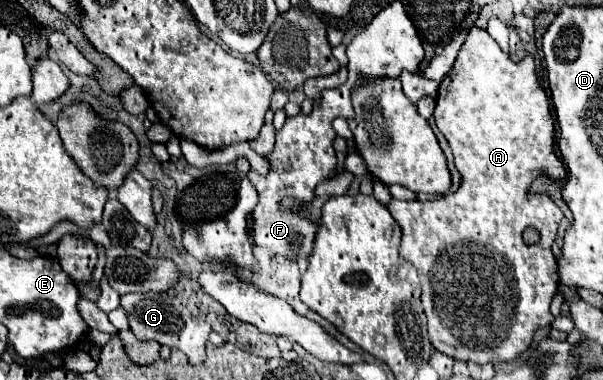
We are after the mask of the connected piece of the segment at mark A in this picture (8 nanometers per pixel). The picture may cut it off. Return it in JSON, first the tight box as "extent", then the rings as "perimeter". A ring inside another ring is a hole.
{"extent":[387,26,565,364],"perimeter":[[[473,26],[459,50],[459,56],[455,60],[455,66],[453,70],[441,80],[439,84],[439,90],[437,90],[437,104],[435,104],[435,124],[439,128],[439,132],[447,138],[449,146],[451,146],[451,152],[455,156],[455,166],[457,170],[461,172],[461,186],[457,188],[457,192],[449,194],[449,196],[443,196],[443,198],[437,198],[437,200],[391,200],[391,204],[387,206],[391,216],[397,220],[397,224],[401,226],[401,246],[399,246],[399,256],[409,260],[417,272],[419,272],[419,278],[421,278],[421,302],[423,302],[423,308],[425,308],[425,314],[427,314],[427,326],[429,326],[429,338],[433,342],[433,346],[455,358],[455,360],[465,360],[465,362],[475,362],[475,364],[487,364],[487,362],[493,362],[493,360],[501,360],[501,362],[513,362],[515,358],[519,358],[529,346],[531,346],[531,340],[533,340],[533,334],[539,326],[547,326],[553,322],[553,314],[549,312],[549,306],[551,306],[551,298],[553,294],[557,292],[559,288],[559,276],[557,276],[557,260],[555,256],[551,254],[551,244],[555,242],[555,236],[557,236],[557,224],[559,220],[563,218],[563,212],[559,210],[559,206],[547,196],[547,194],[529,194],[529,186],[531,182],[535,180],[535,176],[547,172],[549,176],[565,176],[565,168],[561,164],[561,160],[555,156],[553,152],[553,144],[555,144],[555,122],[553,122],[553,116],[549,112],[549,102],[547,102],[547,96],[545,96],[545,90],[543,86],[539,84],[537,76],[535,76],[535,66],[533,66],[533,56],[527,56],[523,58],[519,64],[511,62],[507,58],[507,54],[499,48],[497,42],[489,42],[489,34],[487,30],[483,28],[477,28]],[[527,226],[533,226],[541,232],[541,240],[537,244],[531,244],[527,246],[523,242],[523,230]]]}

